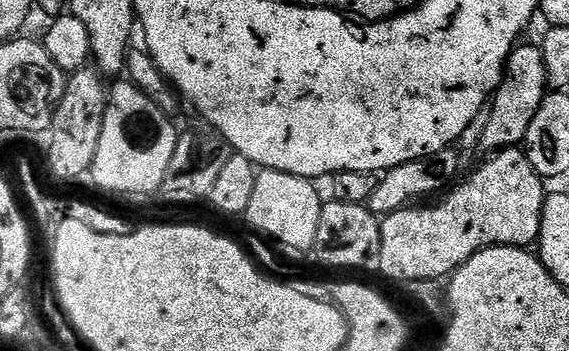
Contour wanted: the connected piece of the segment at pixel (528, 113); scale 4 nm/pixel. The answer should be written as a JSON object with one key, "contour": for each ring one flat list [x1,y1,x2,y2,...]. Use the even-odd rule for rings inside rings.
{"contour":[[518,44,514,48,503,70,501,85,492,94,491,104,484,118,485,126,481,129,481,145,486,149,486,154,492,155,499,149,520,146,527,135,527,127,531,127,531,119,535,119,535,111,539,111,545,98,547,67,543,63,543,51,540,44,525,44]]}

